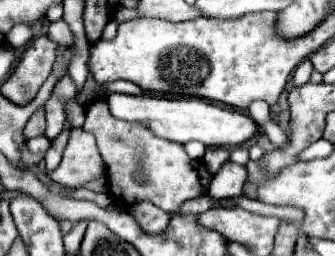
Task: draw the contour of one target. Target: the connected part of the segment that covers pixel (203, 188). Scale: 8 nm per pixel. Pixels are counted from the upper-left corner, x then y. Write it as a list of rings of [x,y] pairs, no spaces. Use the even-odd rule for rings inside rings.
[[[98,98],[89,105],[85,111],[83,129],[97,138],[97,146],[107,166],[107,178],[111,194],[119,190],[121,198],[127,202],[137,200],[151,200],[161,210],[173,214],[181,208],[181,204],[189,198],[197,198],[207,192],[211,182],[211,172],[205,168],[203,162],[195,162],[187,156],[183,144],[157,138],[147,126],[141,122],[125,122],[117,120],[107,106],[107,98]],[[203,166],[203,172],[201,172]],[[133,174],[141,174],[147,178],[145,184],[133,182]]]

